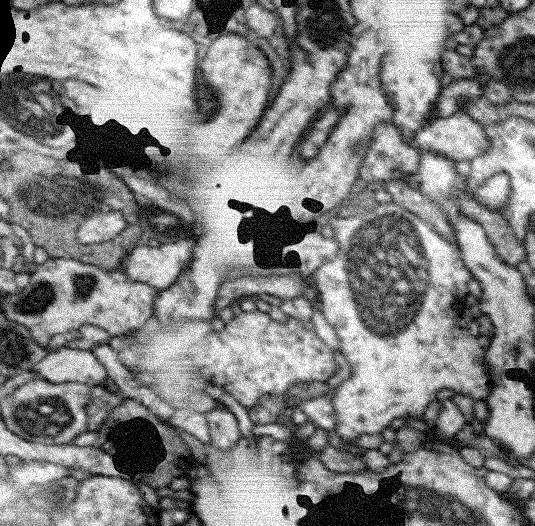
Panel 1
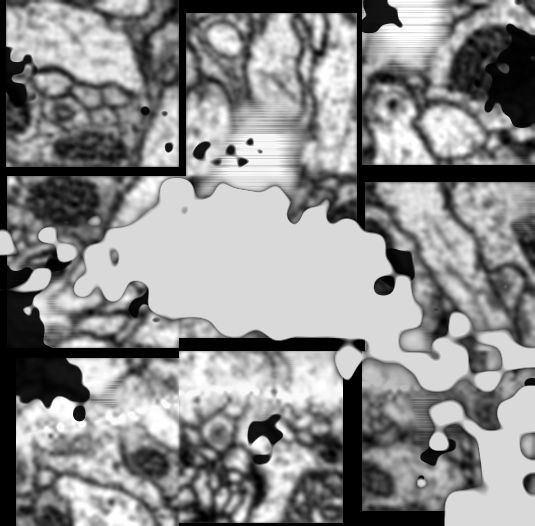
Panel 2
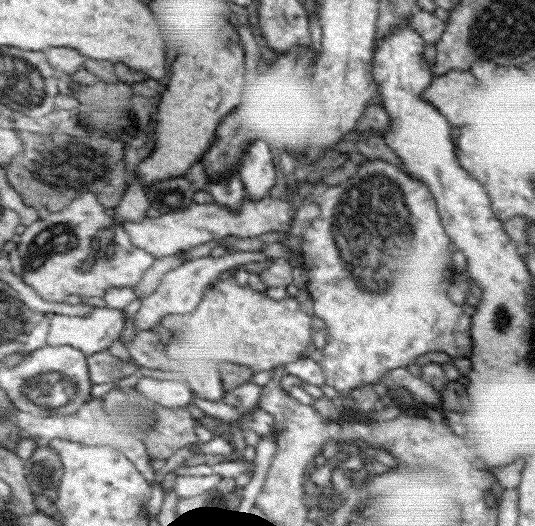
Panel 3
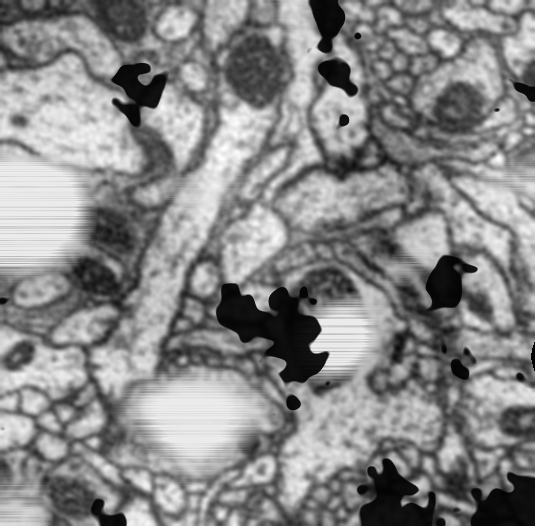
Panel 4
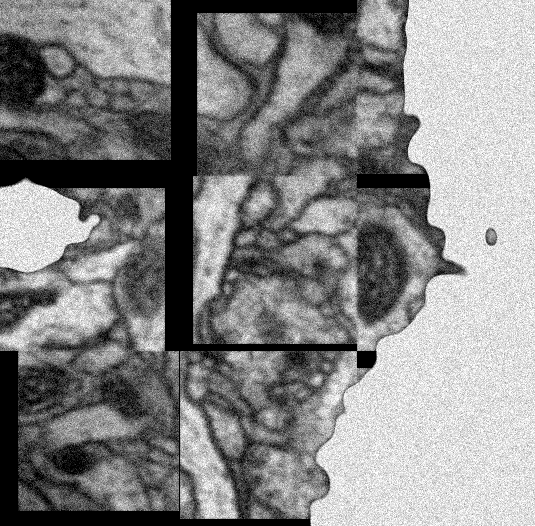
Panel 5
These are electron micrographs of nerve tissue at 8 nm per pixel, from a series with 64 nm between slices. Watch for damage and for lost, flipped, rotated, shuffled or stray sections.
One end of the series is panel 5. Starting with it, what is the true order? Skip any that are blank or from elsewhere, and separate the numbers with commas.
5, 4, 1, 3, 2

